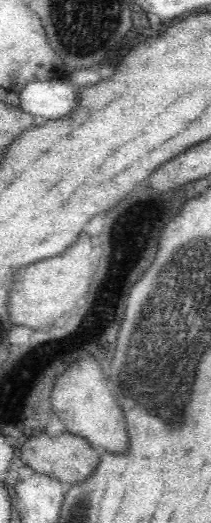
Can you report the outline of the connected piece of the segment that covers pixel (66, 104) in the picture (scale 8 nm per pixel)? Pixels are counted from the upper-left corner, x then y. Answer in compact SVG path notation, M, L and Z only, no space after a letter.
M67 76L52 80L28 82L19 91L19 107L39 121L67 116L78 103L77 88Z

